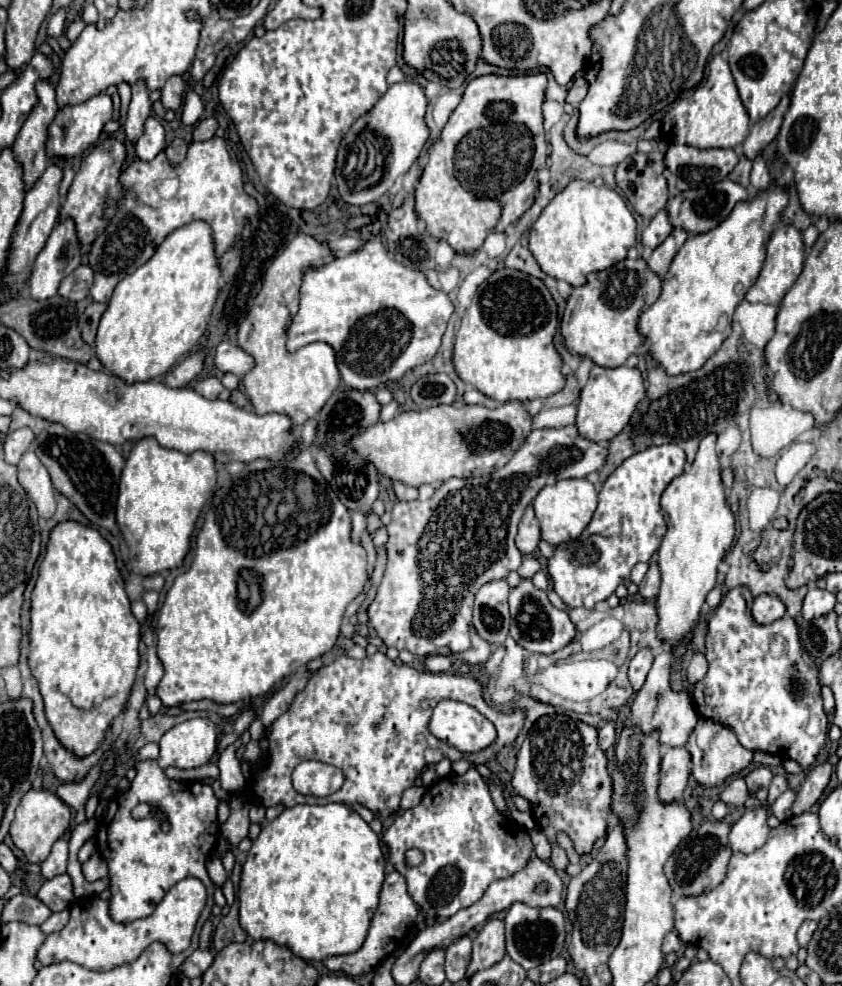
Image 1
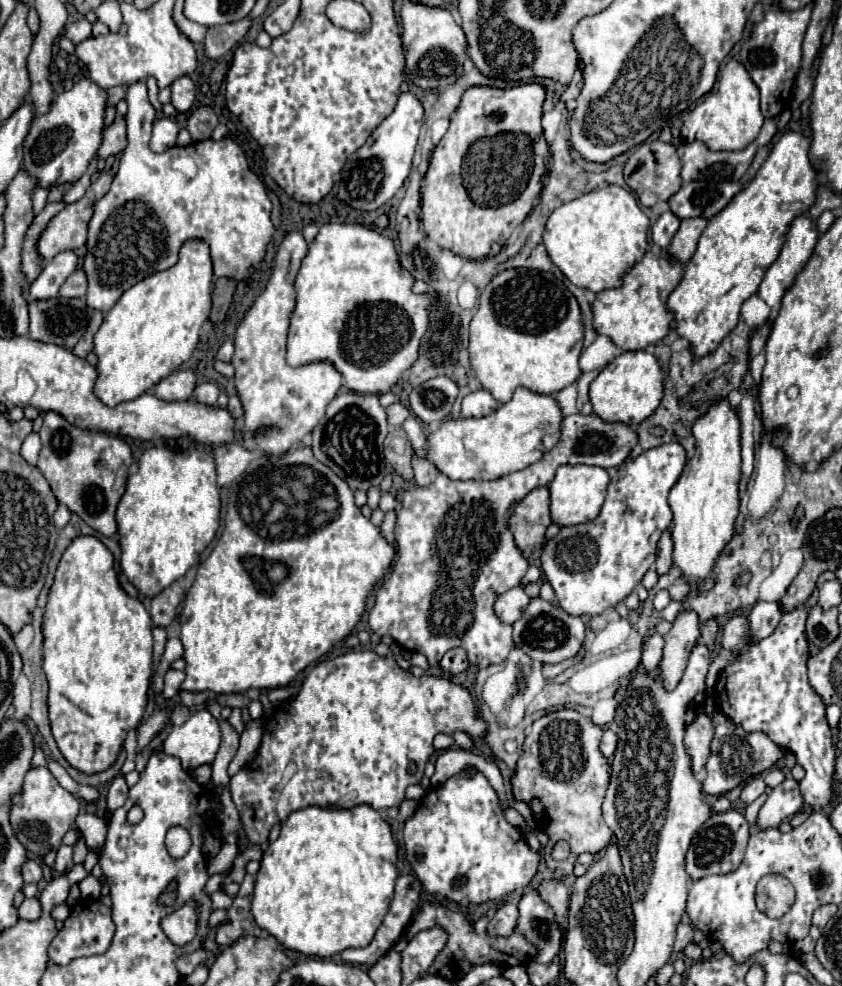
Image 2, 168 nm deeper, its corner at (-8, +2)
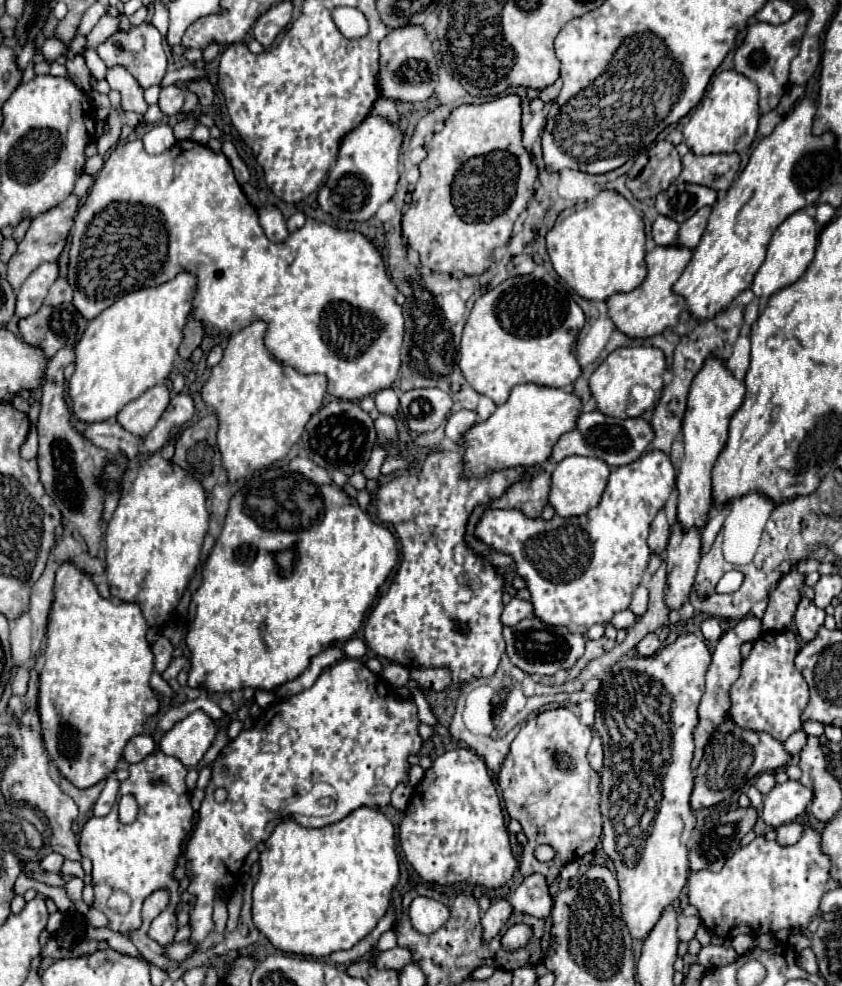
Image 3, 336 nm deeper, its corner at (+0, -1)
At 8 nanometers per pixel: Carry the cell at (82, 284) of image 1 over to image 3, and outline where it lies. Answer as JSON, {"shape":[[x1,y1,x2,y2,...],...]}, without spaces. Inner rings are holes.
{"shape":[[58,277,54,283,52,283,52,287,50,287,50,291,48,291,48,297,46,297,46,303,50,303,50,305,62,305,62,303,68,303,68,301,72,301,72,285,64,279,64,277]]}

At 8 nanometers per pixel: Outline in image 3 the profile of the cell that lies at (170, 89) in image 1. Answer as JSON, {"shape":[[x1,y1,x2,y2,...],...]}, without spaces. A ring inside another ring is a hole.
{"shape":[[168,85,160,89,160,99,158,105,164,115,178,115,182,105,184,105,184,91,176,85]]}

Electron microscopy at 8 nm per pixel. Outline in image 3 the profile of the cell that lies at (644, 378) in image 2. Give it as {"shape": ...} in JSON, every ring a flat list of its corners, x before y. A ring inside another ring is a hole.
{"shape":[[618,347,618,351,612,351,590,377,590,391,598,405,598,411,608,417,626,419,626,401,628,401,630,389,634,386,645,386,656,394,654,406,648,410,654,409,662,392,662,373,664,371,666,371,666,361,664,361,664,353,660,349]]}

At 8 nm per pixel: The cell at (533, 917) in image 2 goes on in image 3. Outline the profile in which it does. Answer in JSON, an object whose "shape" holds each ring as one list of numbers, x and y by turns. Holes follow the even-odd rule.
{"shape":[[530,875,522,885,508,897,510,905,518,913,526,913,538,919,546,919,552,911,552,897,542,875]]}

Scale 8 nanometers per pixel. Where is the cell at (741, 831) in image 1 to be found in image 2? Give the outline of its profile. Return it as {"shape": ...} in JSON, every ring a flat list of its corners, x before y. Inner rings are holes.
{"shape":[[786,778,778,788,772,790,764,806,758,814,758,830,764,828,776,828,782,820,792,818,796,812,800,812,804,806,802,794,798,792,798,782,794,778]]}

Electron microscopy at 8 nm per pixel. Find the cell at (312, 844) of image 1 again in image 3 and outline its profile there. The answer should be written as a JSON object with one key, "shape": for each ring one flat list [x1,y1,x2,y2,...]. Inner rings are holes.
{"shape":[[360,807,356,811,352,811,348,817,344,817,342,821,338,823,332,823,332,825,326,825,326,827,320,827,320,829,312,829,312,827,302,827,298,825,294,819,284,819,276,825,274,833,270,835,270,839,266,841,266,849,260,853,260,875,258,875,258,881,254,885,254,891,252,891,252,917,254,917,254,925,260,933,264,933,268,937,268,941,284,951,284,953,294,953,294,955,304,955,304,957,328,957,332,955,334,951,340,951,340,949,352,949,360,939,364,939,374,927,376,923,384,917,386,909,388,909,388,901,390,901,390,895,392,895,392,889,394,885,398,883,398,877,400,877,400,871,398,871,398,857,396,857,396,851,394,851,394,827,392,823,376,809,370,809,370,807]]}

